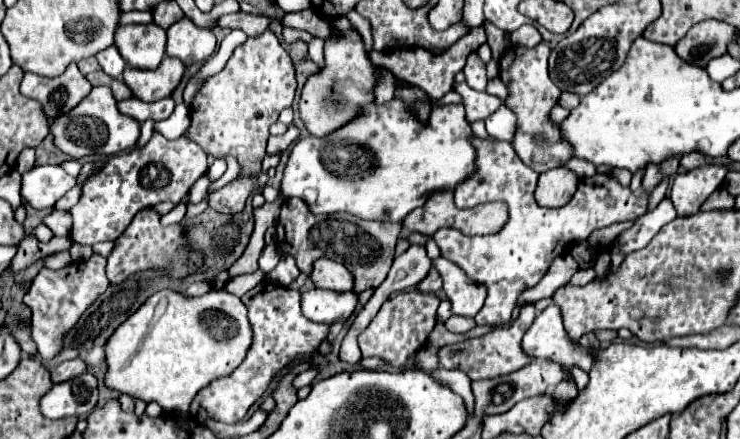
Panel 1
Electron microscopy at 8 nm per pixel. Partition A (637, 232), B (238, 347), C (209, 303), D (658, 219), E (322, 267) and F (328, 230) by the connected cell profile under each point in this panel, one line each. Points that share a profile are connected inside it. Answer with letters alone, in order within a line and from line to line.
A D
B C
E
F

